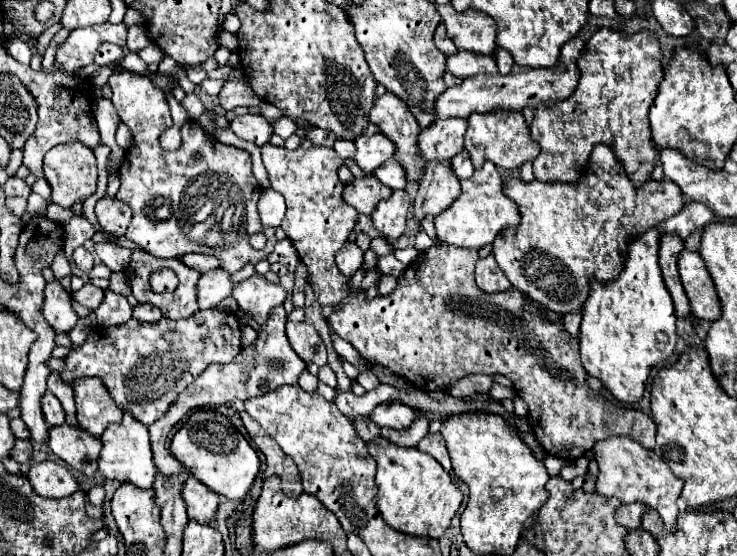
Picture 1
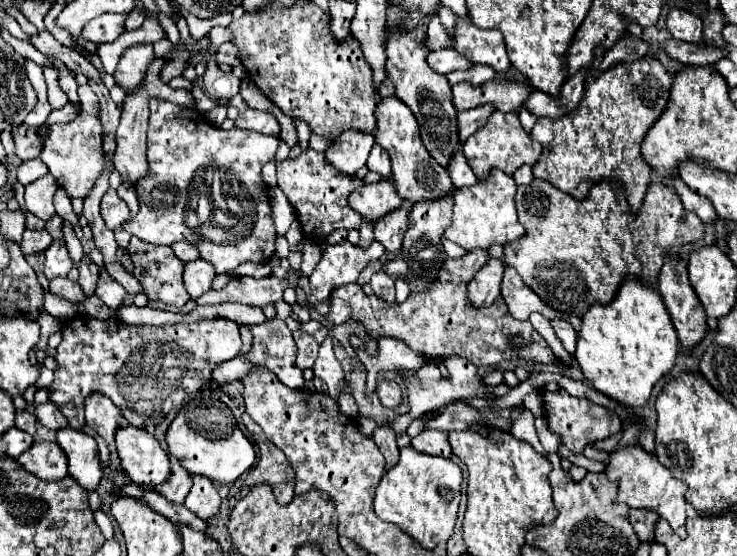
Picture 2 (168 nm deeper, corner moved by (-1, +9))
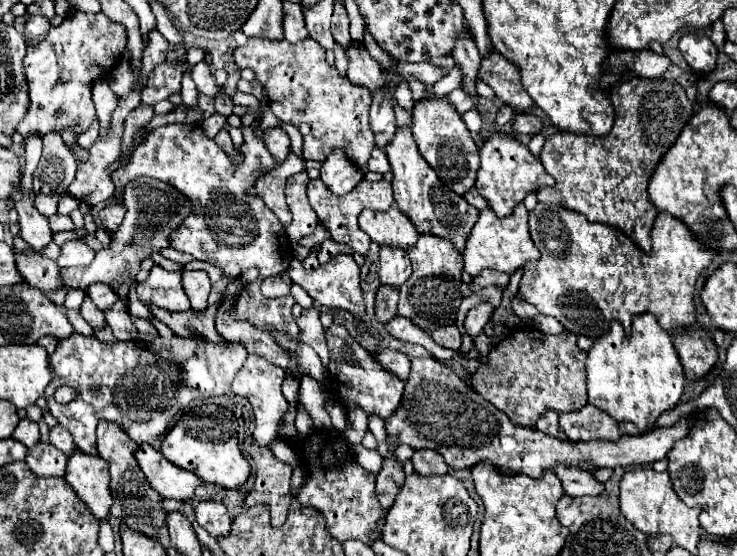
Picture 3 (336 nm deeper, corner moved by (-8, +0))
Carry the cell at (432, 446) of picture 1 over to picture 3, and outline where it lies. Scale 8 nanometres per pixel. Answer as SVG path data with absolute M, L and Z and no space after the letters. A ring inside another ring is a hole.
M414 452L412 464L420 476L444 476L448 472L448 466L434 452Z

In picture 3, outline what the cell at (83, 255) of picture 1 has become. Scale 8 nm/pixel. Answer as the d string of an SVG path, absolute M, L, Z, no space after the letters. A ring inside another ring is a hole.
M88 296L84 298L84 304L82 304L82 308L80 308L80 314L84 316L84 320L86 320L92 328L104 328L104 326L106 326L106 322L104 322L104 312L98 310L98 308L92 304L92 300L88 300Z

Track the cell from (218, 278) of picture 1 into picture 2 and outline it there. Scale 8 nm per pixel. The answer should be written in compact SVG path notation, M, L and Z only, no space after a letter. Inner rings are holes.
M197 259L185 265L185 287L191 295L191 299L199 299L203 293L207 293L213 285L215 279L215 267L211 263L207 263L205 259Z

